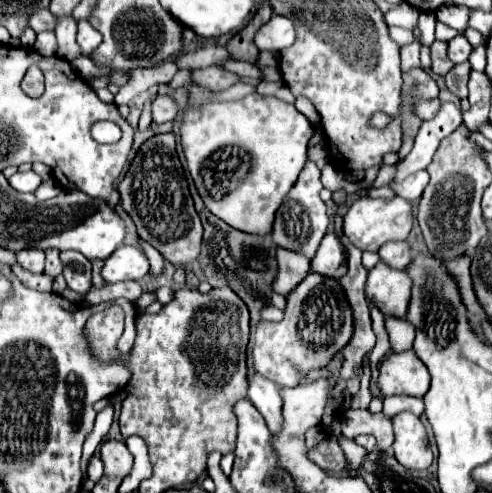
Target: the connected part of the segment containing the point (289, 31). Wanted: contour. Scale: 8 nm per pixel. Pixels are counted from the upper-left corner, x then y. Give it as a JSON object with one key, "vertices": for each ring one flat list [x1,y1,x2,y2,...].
{"vertices":[[272,15,272,19,256,33,254,43,260,51,282,51,296,41,294,23,288,17]]}

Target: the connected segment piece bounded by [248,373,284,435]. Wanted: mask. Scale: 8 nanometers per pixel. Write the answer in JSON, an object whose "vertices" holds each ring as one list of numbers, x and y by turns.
{"vertices":[[250,375,248,377,248,399,254,403,254,407,262,413,270,433,280,433,282,429,282,397,276,389,276,385,264,377]]}

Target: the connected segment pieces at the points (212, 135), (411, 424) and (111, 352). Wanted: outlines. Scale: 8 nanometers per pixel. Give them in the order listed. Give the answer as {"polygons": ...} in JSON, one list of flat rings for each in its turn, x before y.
{"polygons":[[[248,95,240,101,208,101,200,107,188,101,180,123,180,145,204,205,234,229,266,235,272,231,276,209,282,205,282,199,292,189,306,163,306,149,312,133,312,123,294,105,276,97]],[[400,413,394,419,394,455,406,469,428,469,432,451,426,427,414,413]],[[113,304,92,315,86,323,86,335,94,353,102,359,116,355,117,341,123,333,123,310]]]}

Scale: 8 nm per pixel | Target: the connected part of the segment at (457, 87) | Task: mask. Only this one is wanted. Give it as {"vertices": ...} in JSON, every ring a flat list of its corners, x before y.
{"vertices":[[464,61,460,65,454,65,448,75,446,75,446,87,456,95,456,97,466,97,468,95,468,89,466,89,466,83,468,83,468,73,470,73,470,63]]}

